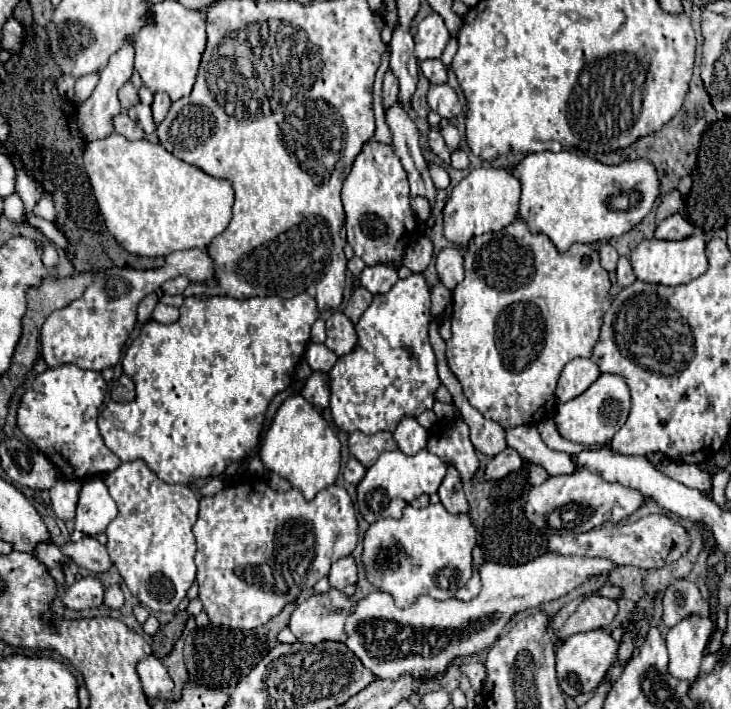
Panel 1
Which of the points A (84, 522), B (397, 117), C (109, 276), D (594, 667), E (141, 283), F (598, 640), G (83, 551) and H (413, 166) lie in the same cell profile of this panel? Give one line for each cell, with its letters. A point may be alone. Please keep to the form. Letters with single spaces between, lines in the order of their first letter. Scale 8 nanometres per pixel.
A
B H
C E
D F
G

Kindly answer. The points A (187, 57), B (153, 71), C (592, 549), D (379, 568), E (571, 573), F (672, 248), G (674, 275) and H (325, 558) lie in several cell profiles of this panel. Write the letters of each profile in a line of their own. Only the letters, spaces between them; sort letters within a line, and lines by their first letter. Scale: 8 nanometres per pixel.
A B
C
D
E
F G
H

